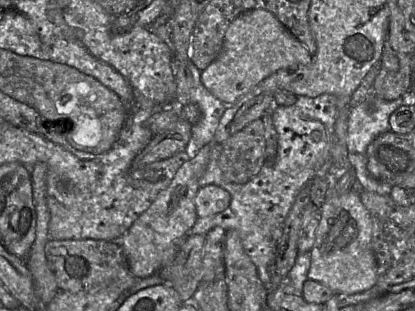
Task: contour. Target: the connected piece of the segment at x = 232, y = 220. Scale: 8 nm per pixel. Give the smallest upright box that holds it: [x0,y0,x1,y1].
[189,94,337,289]

